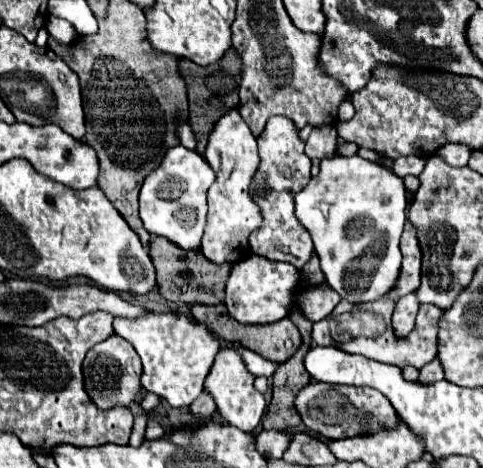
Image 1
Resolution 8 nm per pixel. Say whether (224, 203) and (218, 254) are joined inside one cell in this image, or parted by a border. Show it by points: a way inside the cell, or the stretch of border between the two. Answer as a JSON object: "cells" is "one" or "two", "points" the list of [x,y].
{"cells":"one","points":[[221,229]]}

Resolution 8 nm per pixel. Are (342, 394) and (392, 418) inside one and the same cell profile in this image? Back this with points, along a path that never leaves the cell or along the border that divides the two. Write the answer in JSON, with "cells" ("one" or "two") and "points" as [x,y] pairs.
{"cells":"one","points":[[355,412]]}

